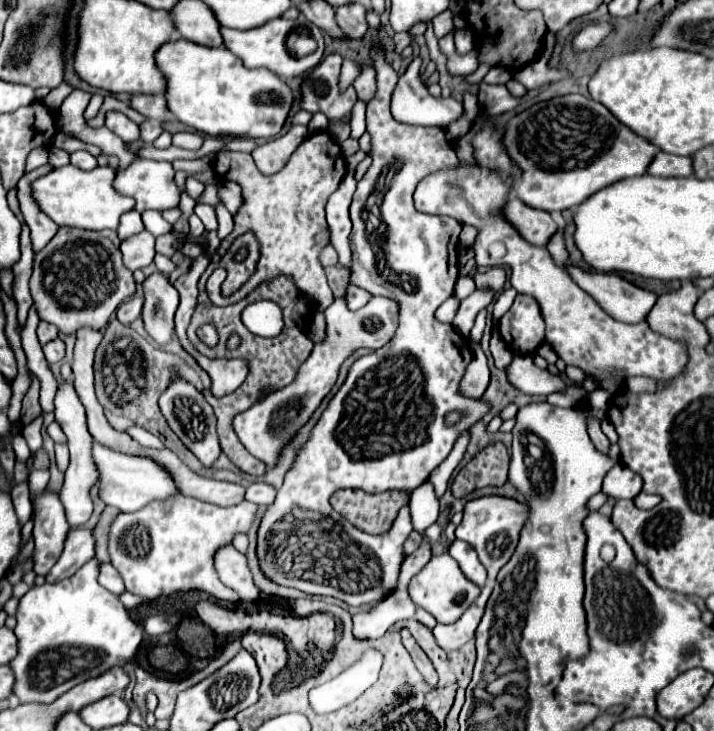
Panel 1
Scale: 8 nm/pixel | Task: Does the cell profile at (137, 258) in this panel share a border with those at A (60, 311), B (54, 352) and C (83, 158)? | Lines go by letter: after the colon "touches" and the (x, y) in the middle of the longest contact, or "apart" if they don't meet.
A: touches (122, 259)
B: apart
C: apart

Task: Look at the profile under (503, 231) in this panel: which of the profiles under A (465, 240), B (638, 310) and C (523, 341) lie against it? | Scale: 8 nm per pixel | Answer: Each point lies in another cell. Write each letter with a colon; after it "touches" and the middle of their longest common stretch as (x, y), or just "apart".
A: touches (475, 229)
B: touches (598, 303)
C: touches (540, 311)

